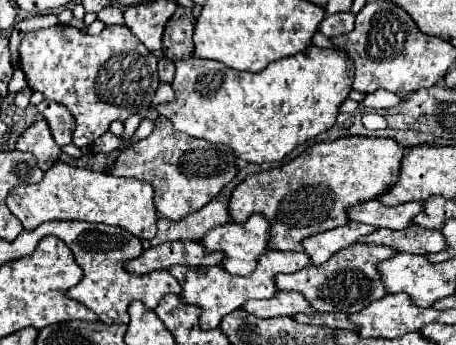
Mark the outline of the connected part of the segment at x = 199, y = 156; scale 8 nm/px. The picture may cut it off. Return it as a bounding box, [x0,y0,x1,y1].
[109,116,235,220]

